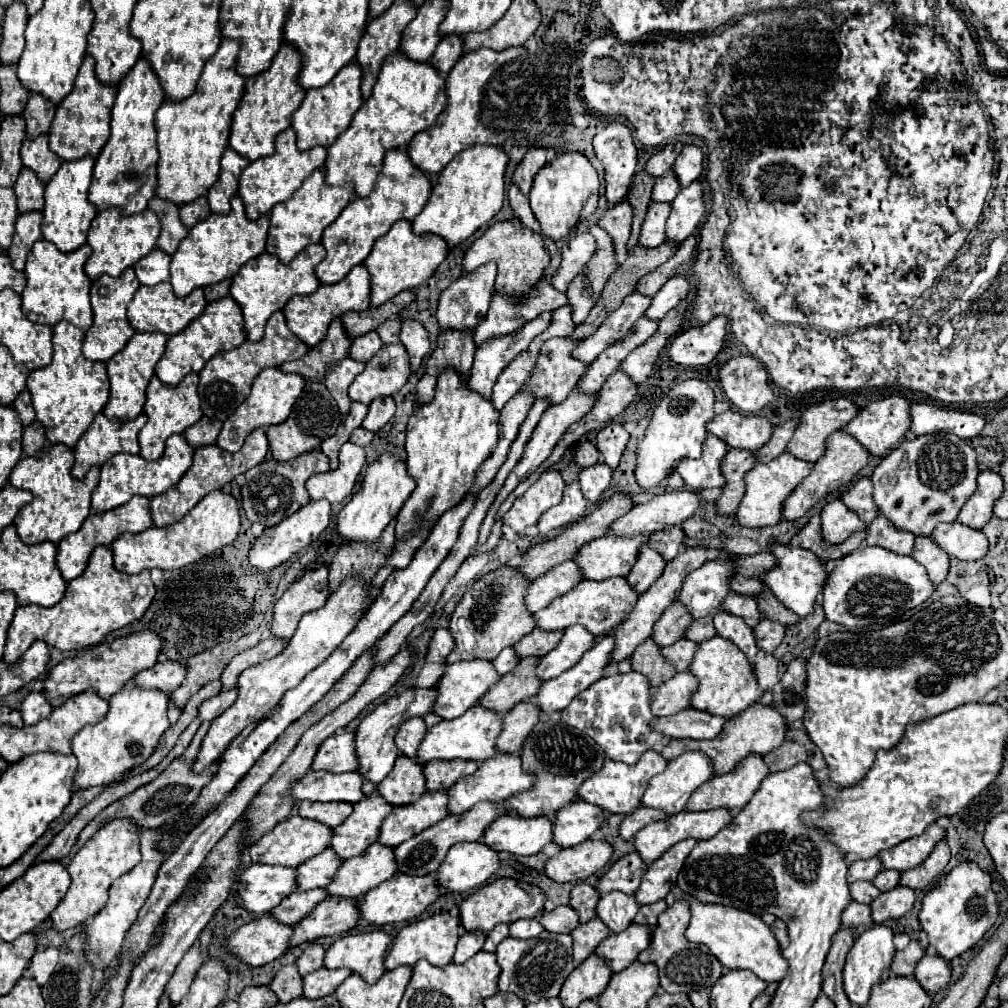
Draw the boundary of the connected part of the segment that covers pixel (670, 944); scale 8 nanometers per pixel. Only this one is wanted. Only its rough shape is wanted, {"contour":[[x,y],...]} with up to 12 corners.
{"contour":[[677,900],[641,962],[657,964],[671,994],[713,988],[725,972],[703,944],[685,940],[689,904]]}

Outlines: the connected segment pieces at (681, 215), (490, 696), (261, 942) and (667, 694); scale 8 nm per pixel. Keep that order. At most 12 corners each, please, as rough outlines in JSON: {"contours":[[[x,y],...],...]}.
{"contours":[[[703,184],[681,188],[667,240],[683,242],[707,212]],[[539,656],[523,658],[483,698],[499,714],[533,700]],[[269,912],[235,930],[227,948],[263,966],[287,952],[293,926]],[[691,672],[663,682],[653,696],[653,714],[671,716],[689,708],[697,688]]]}

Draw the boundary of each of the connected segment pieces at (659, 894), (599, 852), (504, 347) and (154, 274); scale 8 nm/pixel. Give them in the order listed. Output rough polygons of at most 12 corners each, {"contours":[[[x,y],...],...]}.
{"contours":[[[687,838],[669,848],[635,892],[639,904],[669,894],[695,844]],[[587,840],[549,858],[555,882],[579,882],[613,856],[605,840]],[[543,312],[521,330],[475,352],[469,390],[489,400],[497,376],[549,326]],[[161,248],[141,258],[133,270],[141,284],[169,280],[171,256]]]}

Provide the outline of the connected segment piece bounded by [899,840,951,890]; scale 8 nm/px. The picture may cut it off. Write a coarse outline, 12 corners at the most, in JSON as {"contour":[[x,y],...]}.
{"contour":[[941,840],[921,866],[901,872],[899,884],[929,890],[943,874],[949,846]]}

